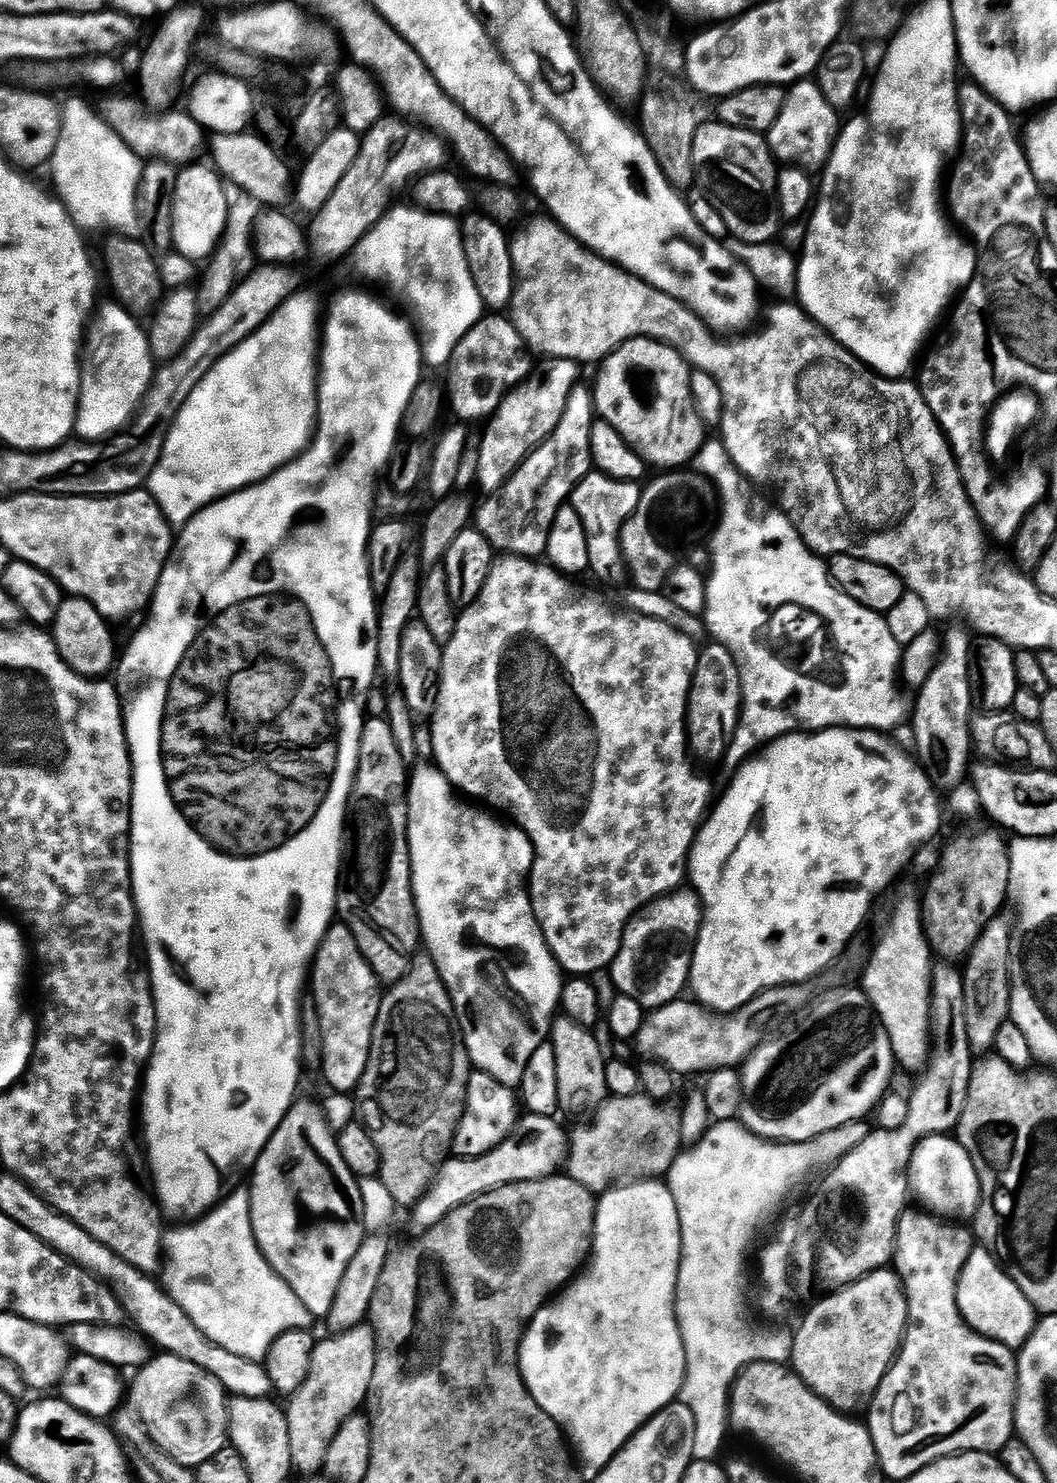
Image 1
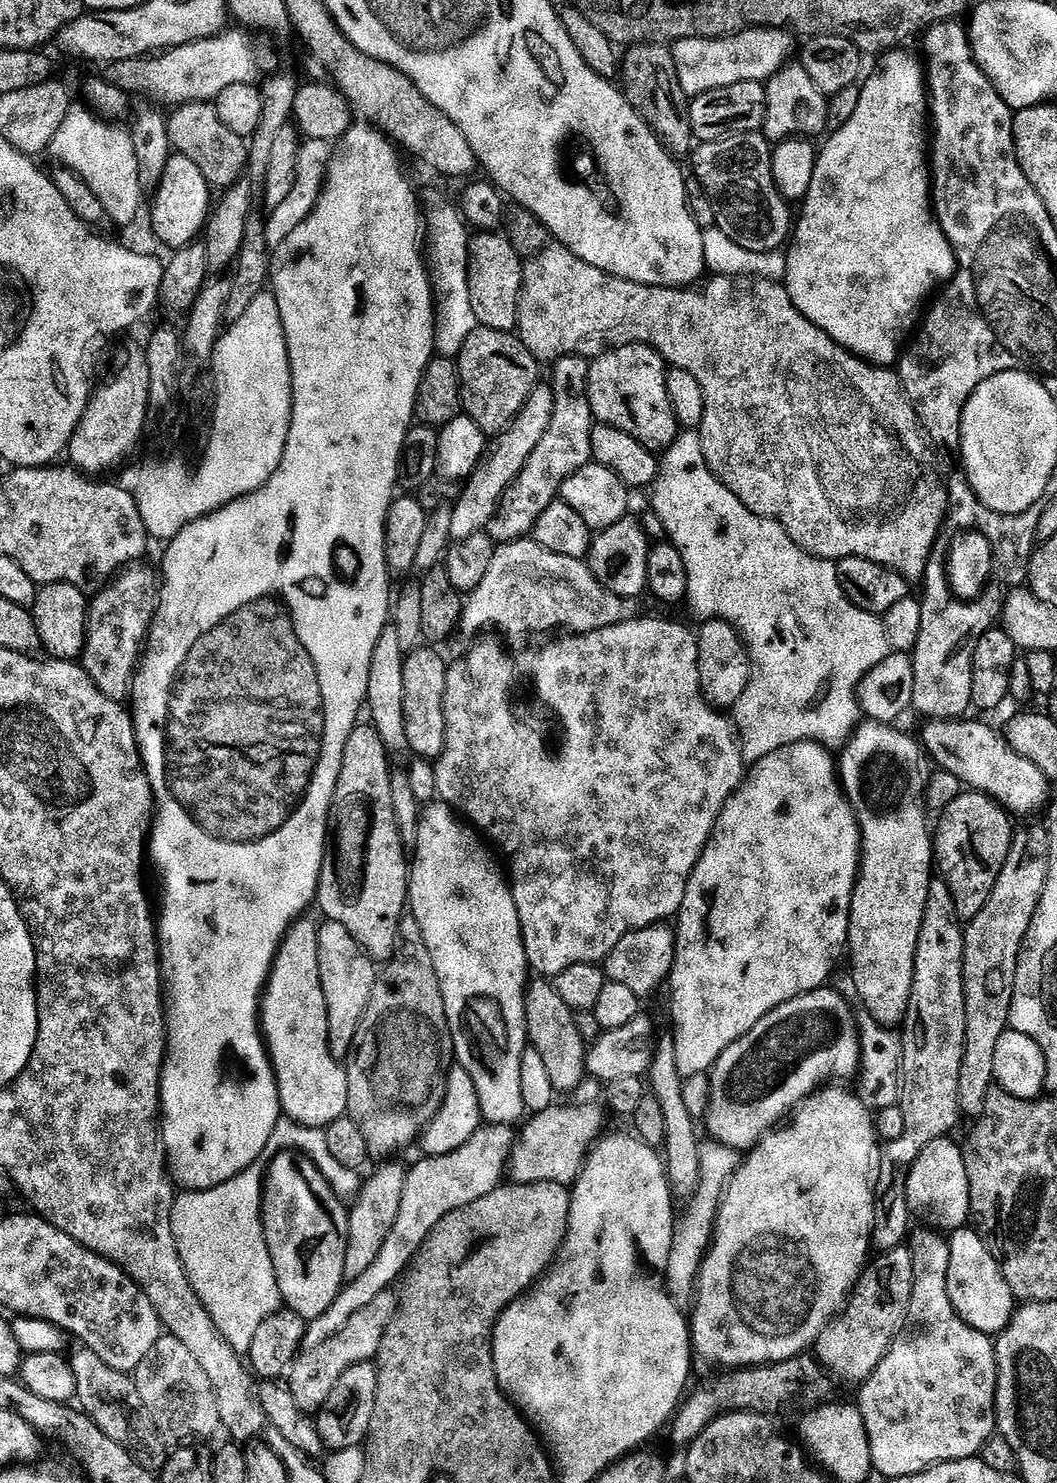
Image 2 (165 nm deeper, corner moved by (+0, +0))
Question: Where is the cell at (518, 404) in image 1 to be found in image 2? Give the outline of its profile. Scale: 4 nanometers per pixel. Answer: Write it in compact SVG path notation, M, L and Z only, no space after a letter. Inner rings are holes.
M539 386L512 425L498 436L492 457L485 462L484 469L480 473L476 472L471 477L468 482L471 483L464 490L464 497L454 504L451 530L453 541L465 540L474 533L487 529L488 523L499 513L504 498L508 494L508 488L523 471L530 454L534 454L538 442L542 442L542 434L546 434L550 426L550 418L554 414L555 405L556 397L551 387Z

